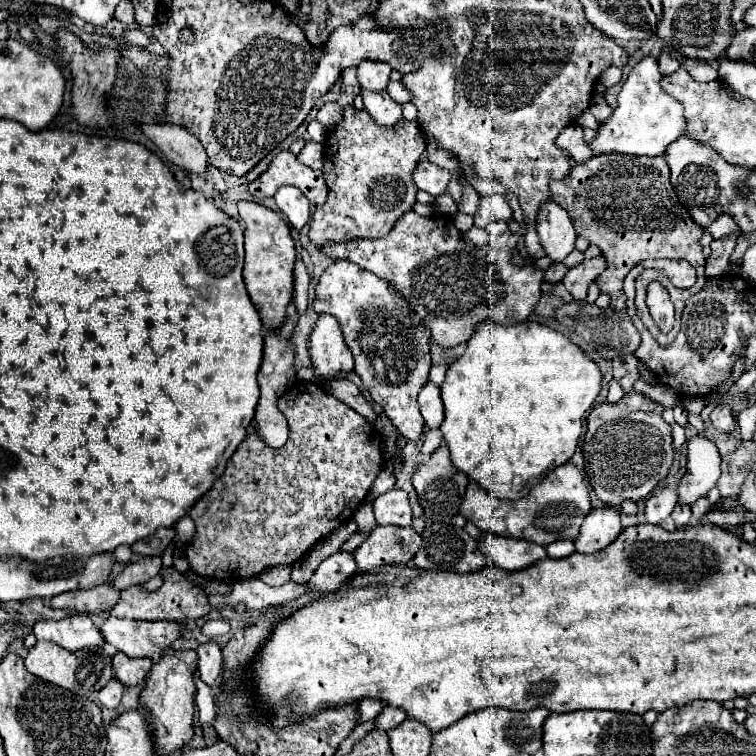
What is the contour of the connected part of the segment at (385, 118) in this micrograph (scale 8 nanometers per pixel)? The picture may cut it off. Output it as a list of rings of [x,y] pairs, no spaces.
[[[363,89],[361,91],[363,101],[365,101],[365,111],[371,115],[371,119],[379,125],[379,127],[393,127],[399,123],[399,119],[403,119],[403,111],[401,105],[397,105],[387,91],[383,93],[373,93]]]

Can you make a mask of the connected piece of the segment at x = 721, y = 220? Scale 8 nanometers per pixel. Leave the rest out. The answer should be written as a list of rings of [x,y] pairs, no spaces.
[[[727,213],[719,215],[705,231],[709,231],[709,233],[713,235],[713,239],[725,239],[725,237],[729,237],[729,235],[733,235],[733,233],[741,233],[739,227],[735,225],[733,217],[727,215]]]

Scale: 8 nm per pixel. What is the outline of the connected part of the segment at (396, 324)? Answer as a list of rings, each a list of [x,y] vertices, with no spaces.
[[[335,261],[329,265],[315,287],[315,313],[337,317],[345,343],[355,359],[355,373],[363,379],[373,401],[383,407],[385,415],[395,423],[403,437],[419,441],[425,421],[421,417],[417,395],[429,379],[429,329],[411,309],[397,289],[391,289],[375,273],[361,269],[351,261]]]

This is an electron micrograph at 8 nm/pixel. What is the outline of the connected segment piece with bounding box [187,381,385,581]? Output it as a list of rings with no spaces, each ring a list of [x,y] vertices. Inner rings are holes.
[[[295,383],[287,393],[281,395],[279,399],[279,411],[285,415],[287,423],[289,423],[289,439],[285,443],[285,447],[281,449],[271,449],[269,445],[265,445],[257,435],[255,431],[251,431],[245,441],[241,441],[239,449],[235,451],[235,455],[231,457],[231,463],[227,463],[223,475],[213,483],[211,491],[207,491],[189,511],[191,519],[195,521],[195,537],[191,539],[191,545],[187,549],[187,555],[189,555],[189,565],[191,565],[191,571],[195,571],[197,575],[201,577],[207,577],[207,579],[219,579],[219,581],[225,581],[225,579],[251,579],[251,577],[257,577],[259,573],[263,573],[265,569],[271,569],[275,565],[293,565],[295,561],[299,561],[301,557],[305,557],[311,547],[321,541],[323,537],[327,537],[335,527],[339,527],[341,523],[345,523],[347,519],[353,517],[355,509],[361,505],[361,501],[365,499],[365,495],[369,493],[371,489],[371,483],[375,481],[375,477],[379,475],[379,471],[385,467],[385,457],[381,453],[381,435],[359,415],[355,413],[351,407],[347,407],[345,403],[337,401],[335,397],[327,395],[323,389],[315,387],[313,383]]]

